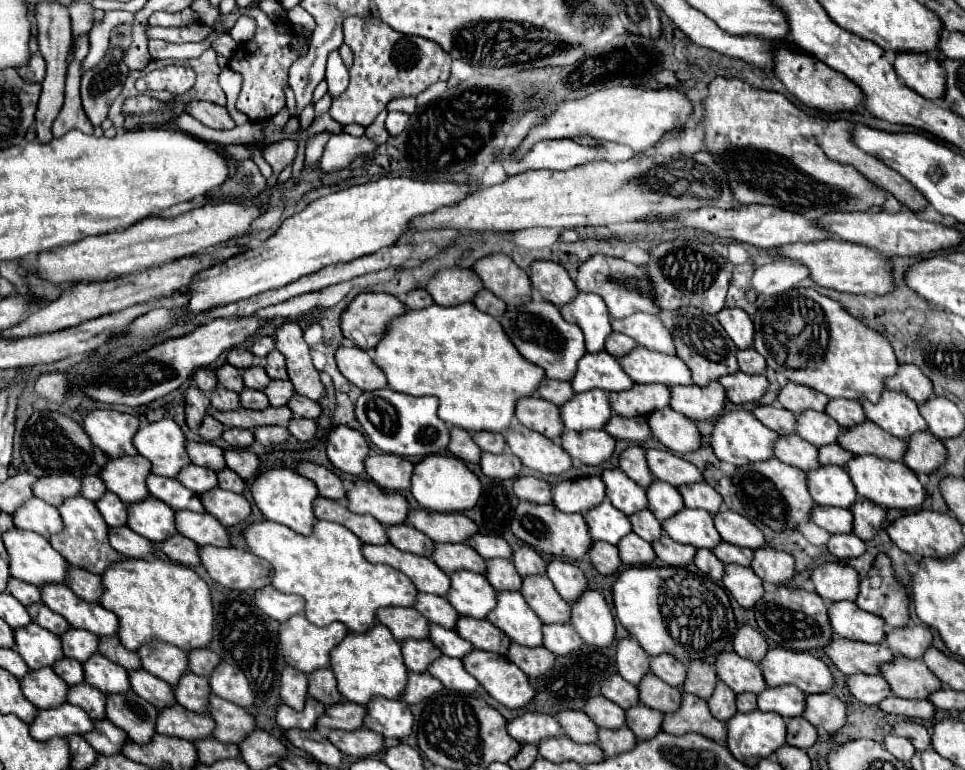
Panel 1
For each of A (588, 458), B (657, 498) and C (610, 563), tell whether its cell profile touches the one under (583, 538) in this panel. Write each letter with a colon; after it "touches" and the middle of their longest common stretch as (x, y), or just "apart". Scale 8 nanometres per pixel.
A: apart
B: apart
C: touches (589, 548)

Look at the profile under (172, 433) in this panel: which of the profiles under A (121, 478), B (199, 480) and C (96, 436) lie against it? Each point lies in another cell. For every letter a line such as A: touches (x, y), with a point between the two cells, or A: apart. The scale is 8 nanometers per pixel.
A: touches (146, 459)
B: touches (181, 469)
C: touches (133, 437)

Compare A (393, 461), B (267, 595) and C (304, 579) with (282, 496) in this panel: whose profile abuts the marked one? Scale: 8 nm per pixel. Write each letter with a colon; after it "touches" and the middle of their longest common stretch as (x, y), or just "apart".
A: apart
B: apart
C: touches (291, 529)

